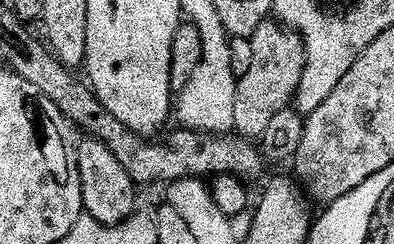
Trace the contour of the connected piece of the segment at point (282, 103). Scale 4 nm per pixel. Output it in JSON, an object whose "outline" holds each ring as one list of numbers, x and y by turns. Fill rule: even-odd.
{"outline":[[277,22,260,24,250,39,252,49,251,70,238,79,235,90,236,135,261,138,274,117,294,103,297,87,305,69,304,55,285,56,286,29]]}

